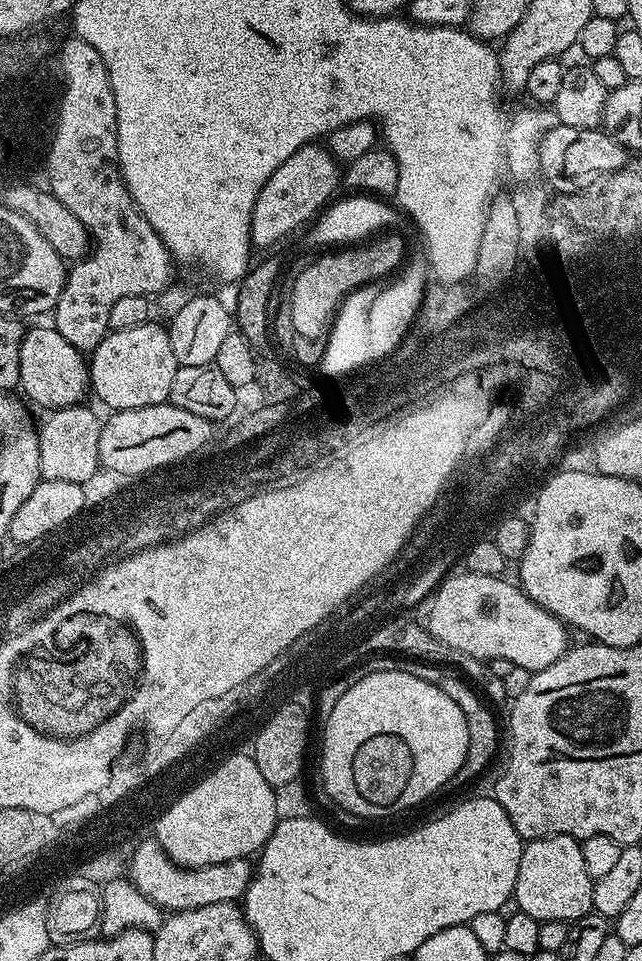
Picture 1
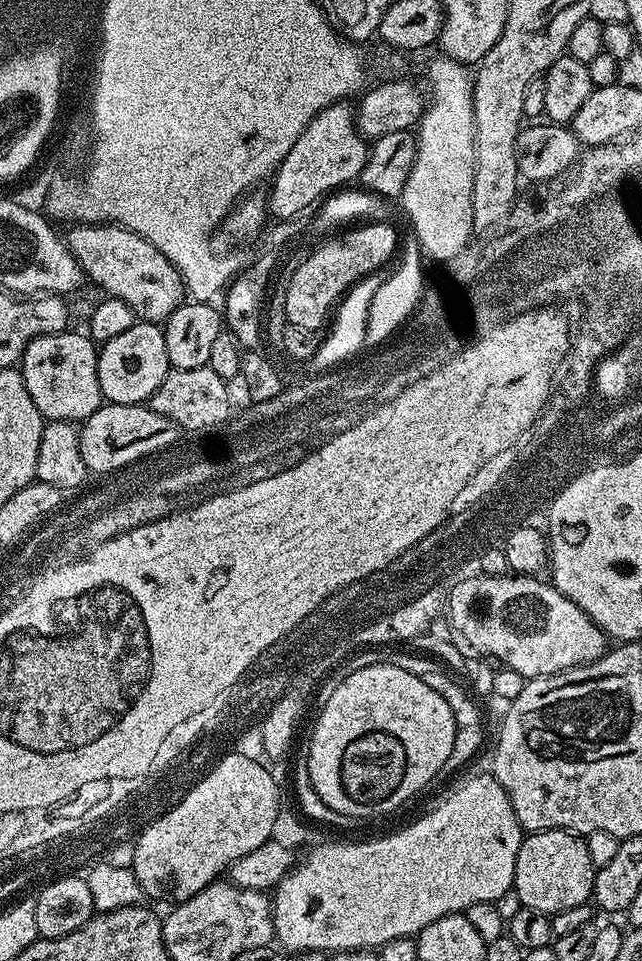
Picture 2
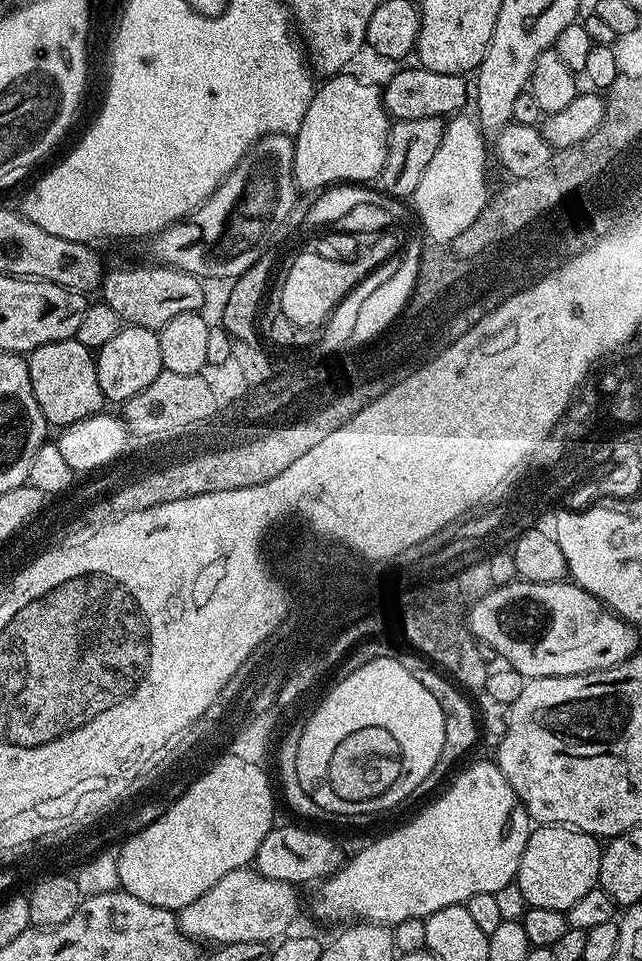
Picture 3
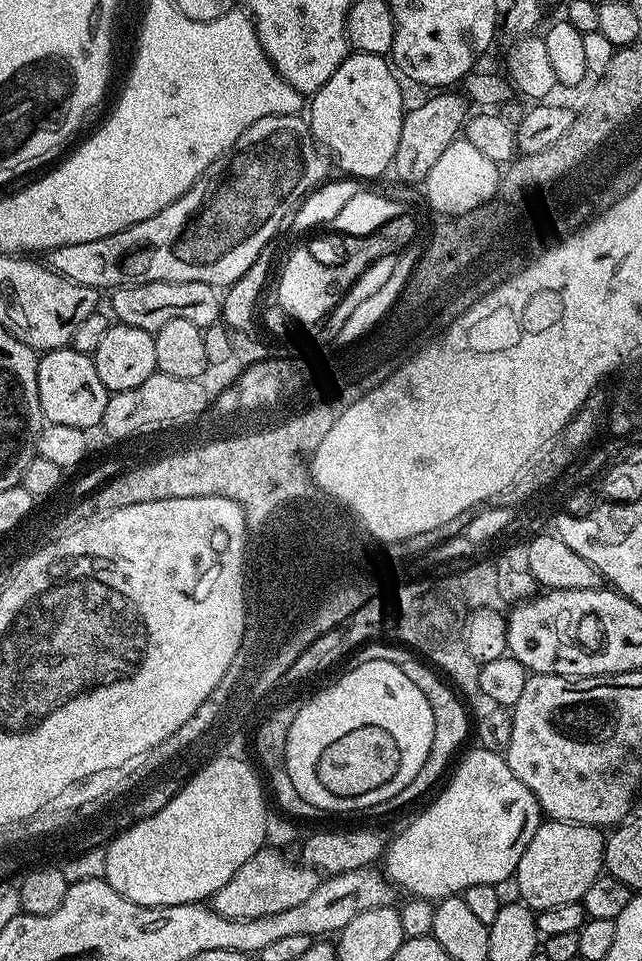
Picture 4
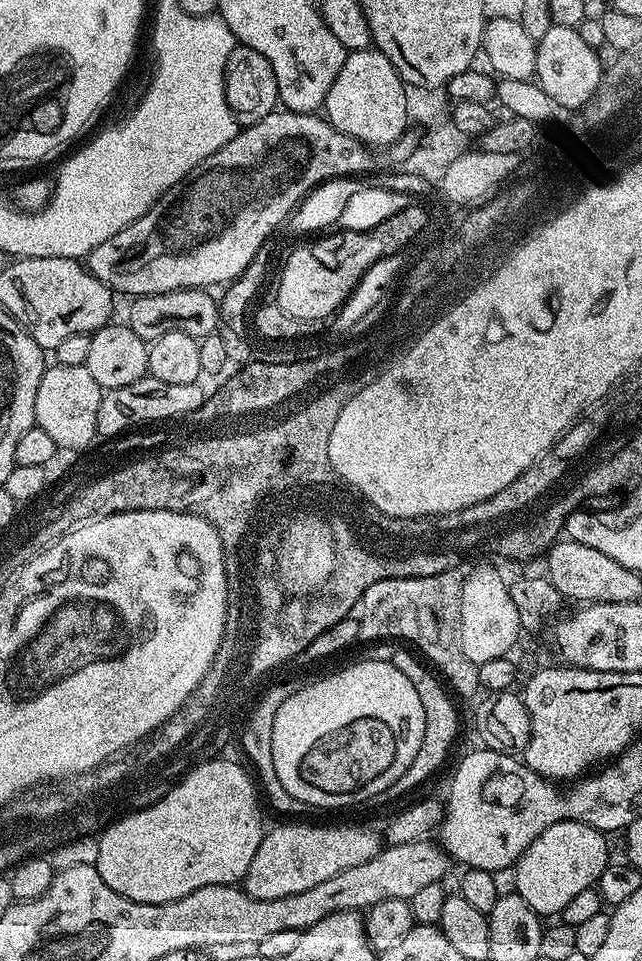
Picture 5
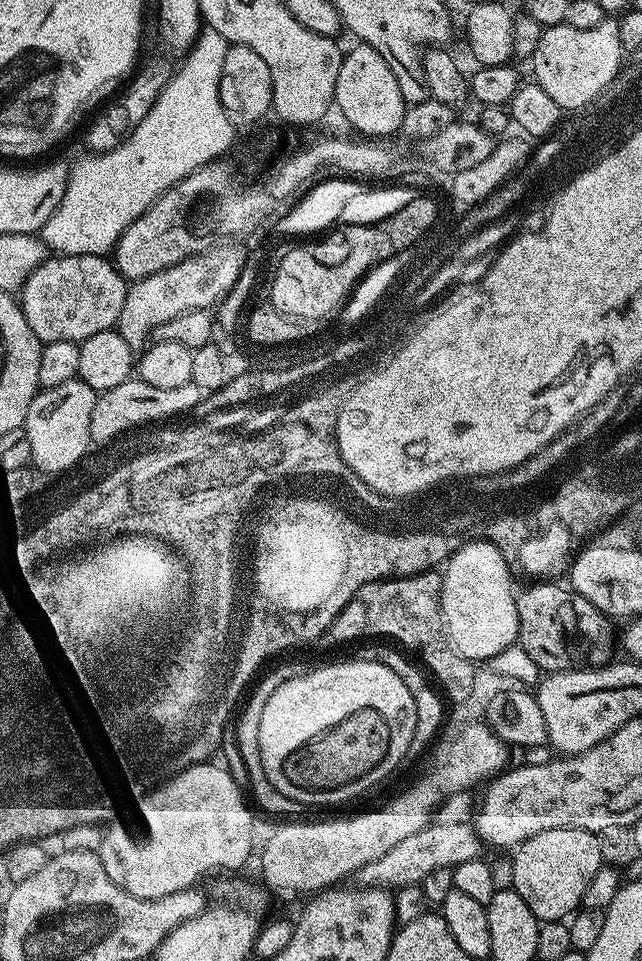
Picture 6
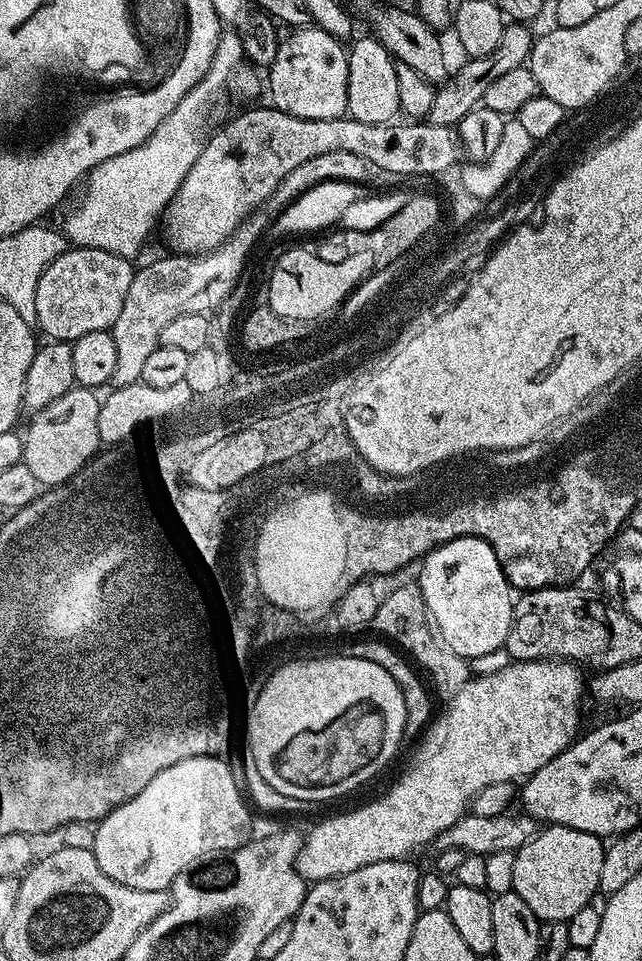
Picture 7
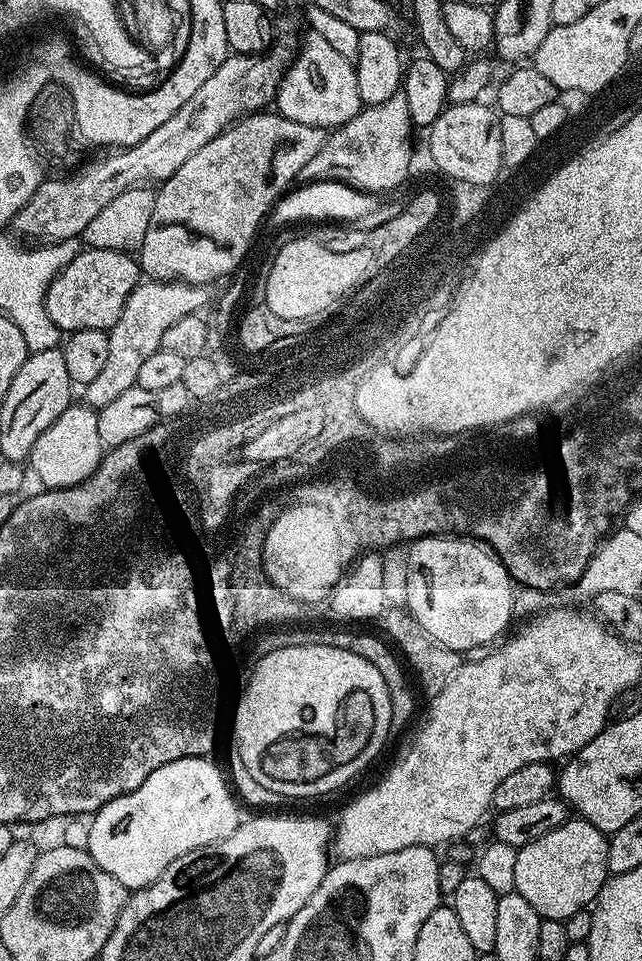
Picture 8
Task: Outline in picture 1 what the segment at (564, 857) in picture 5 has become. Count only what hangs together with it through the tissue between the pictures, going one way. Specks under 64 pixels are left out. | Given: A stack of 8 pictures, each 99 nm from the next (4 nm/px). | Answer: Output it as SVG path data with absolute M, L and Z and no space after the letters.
M547 836L527 841L518 862L518 878L514 899L519 911L541 922L563 920L571 922L592 911L593 873L588 873L581 841L573 836Z

